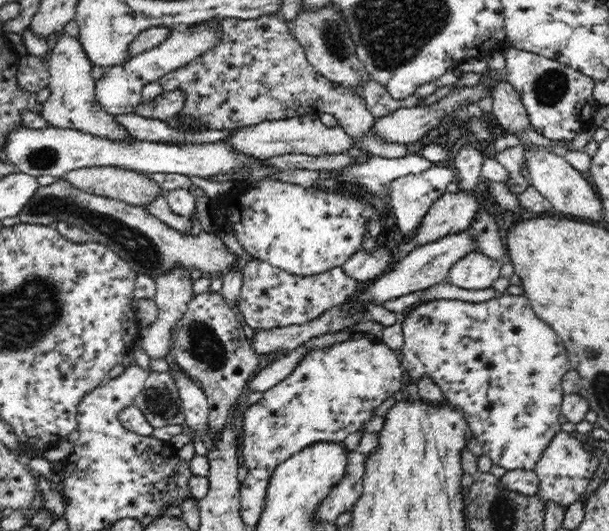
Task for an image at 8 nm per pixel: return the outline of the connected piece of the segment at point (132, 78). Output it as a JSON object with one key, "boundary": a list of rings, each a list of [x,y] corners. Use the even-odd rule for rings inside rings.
{"boundary":[[[205,23],[175,28],[160,46],[155,46],[142,54],[133,56],[123,65],[106,68],[104,76],[95,82],[96,97],[100,106],[108,114],[114,116],[134,112],[138,102],[142,99],[142,86],[146,86],[148,82],[159,80],[162,74],[176,70],[178,66],[184,66],[186,62],[198,58],[202,52],[210,50],[214,46],[214,42],[218,42],[216,31],[215,28],[211,28],[210,25]]]}

